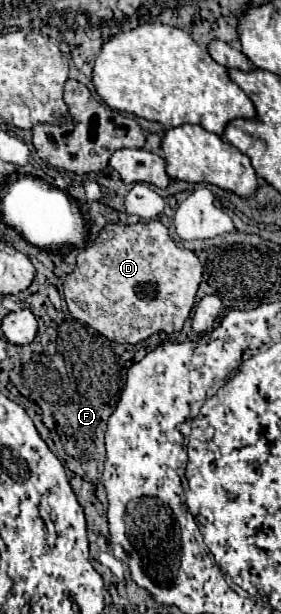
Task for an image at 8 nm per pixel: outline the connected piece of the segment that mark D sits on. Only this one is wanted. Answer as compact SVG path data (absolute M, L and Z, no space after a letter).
M159 219L135 225L107 223L99 231L95 243L77 255L75 269L63 281L63 295L73 319L93 327L97 333L115 343L139 343L159 331L181 331L183 323L191 315L201 275L203 267L197 255L191 249L177 247Z

